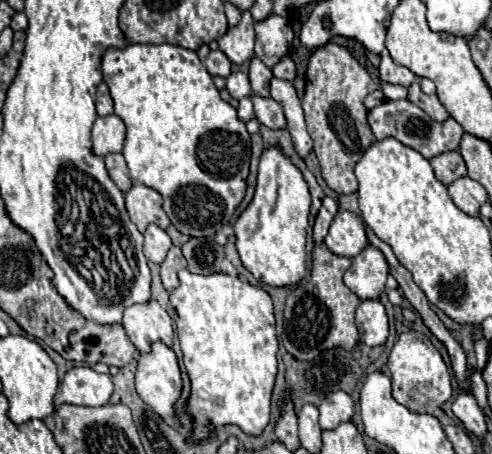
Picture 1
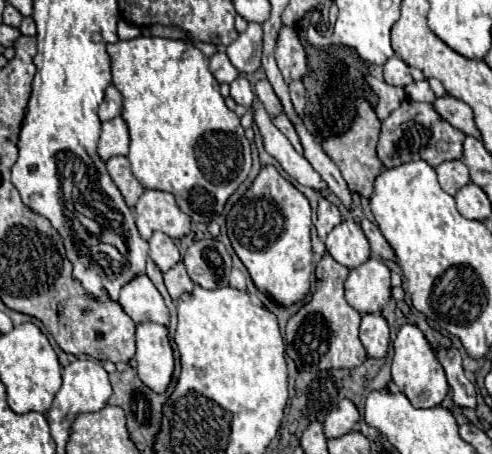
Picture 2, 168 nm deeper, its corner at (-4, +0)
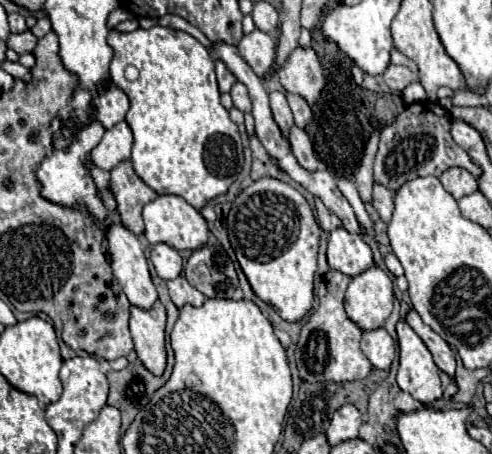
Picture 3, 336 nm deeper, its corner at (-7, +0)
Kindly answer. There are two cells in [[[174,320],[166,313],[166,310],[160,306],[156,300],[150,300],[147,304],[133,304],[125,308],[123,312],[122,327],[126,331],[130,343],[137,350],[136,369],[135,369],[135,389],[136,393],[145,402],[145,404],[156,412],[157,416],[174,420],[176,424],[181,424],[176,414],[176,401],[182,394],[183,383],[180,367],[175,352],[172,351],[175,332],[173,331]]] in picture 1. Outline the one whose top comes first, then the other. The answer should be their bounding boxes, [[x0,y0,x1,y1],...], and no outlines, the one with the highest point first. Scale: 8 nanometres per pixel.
[[122,300,175,356],[135,343,183,424]]

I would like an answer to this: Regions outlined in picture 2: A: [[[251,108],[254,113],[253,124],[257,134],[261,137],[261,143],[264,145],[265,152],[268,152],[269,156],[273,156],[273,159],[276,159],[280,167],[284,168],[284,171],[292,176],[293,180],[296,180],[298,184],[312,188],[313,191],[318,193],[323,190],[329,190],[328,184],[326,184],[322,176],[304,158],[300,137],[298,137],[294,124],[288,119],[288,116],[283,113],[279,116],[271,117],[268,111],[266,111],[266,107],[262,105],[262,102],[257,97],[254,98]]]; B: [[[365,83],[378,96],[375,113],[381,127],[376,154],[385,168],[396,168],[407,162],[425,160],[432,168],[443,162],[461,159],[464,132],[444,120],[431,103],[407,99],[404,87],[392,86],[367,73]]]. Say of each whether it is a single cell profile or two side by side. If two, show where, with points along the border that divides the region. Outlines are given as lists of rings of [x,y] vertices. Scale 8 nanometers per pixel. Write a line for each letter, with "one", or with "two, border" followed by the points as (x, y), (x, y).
A: two, border (272, 117), (271, 121), (275, 127), (299, 153), (302, 153)
B: two, border (406, 99), (392, 111), (379, 124)

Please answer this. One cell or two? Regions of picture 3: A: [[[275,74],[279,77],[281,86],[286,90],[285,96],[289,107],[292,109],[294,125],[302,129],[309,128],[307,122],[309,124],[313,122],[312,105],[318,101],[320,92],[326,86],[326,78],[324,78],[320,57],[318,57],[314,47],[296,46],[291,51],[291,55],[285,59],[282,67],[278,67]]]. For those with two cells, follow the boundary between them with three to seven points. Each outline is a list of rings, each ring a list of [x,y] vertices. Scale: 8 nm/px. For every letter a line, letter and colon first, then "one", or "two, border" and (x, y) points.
A: two, border (286, 93), (291, 91), (298, 94), (311, 105)

